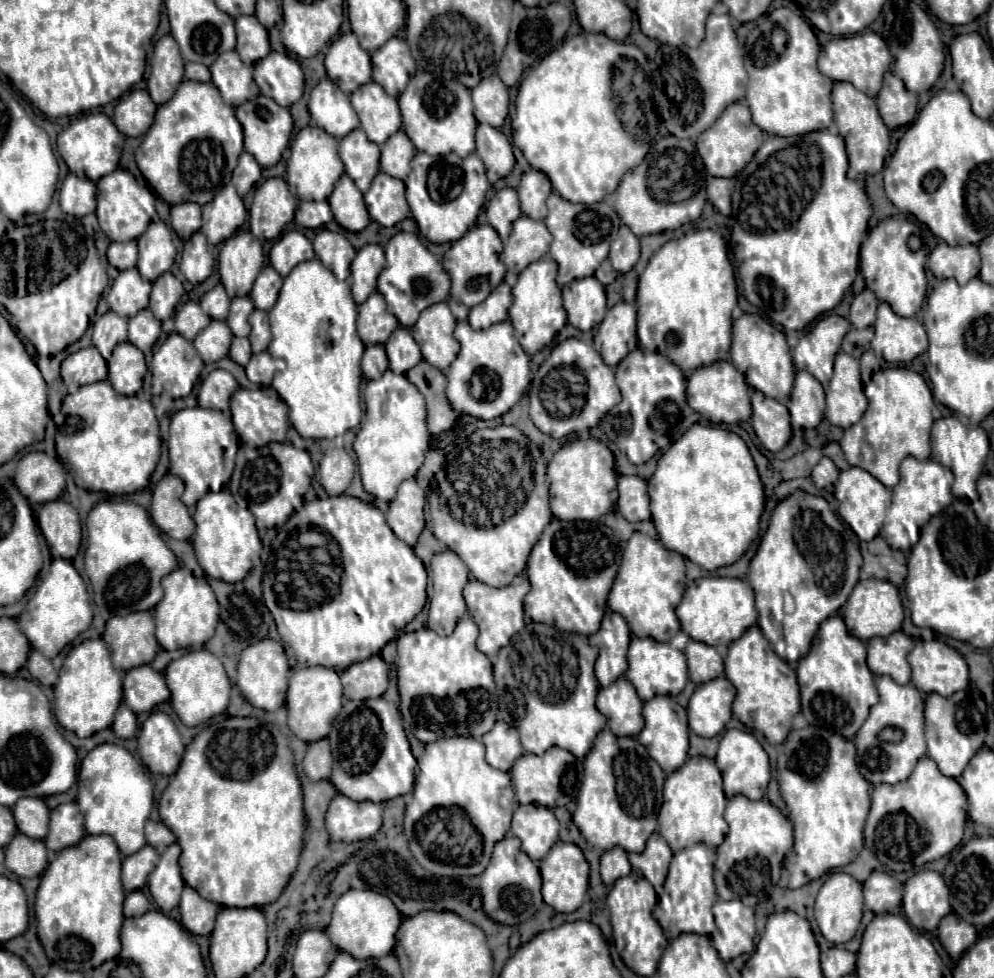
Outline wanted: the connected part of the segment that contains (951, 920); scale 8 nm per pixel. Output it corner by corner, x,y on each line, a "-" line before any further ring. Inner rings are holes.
950,913
940,921
938,939
952,959
960,959
960,955
976,941
976,929
964,919
958,919
958,915

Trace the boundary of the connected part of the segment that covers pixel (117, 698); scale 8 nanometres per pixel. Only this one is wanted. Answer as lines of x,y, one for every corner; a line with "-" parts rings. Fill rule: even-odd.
102,639
82,641
78,647
74,647
68,653
60,669
60,679
54,685
54,695
56,695
54,715
58,723
64,729
74,731
78,737
90,737
110,727
114,713
122,701
123,676
124,672
114,666
112,655
108,647
102,643

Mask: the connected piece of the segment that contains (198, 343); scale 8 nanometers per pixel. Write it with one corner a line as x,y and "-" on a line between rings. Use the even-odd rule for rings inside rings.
212,321
206,331
200,331
194,339
194,347
200,353
204,363
220,361
228,355
230,343
232,343
232,331
226,327
224,321

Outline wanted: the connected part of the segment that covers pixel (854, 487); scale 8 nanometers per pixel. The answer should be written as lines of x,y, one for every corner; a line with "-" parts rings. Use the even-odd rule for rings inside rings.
850,467
846,471
840,471
836,489
834,489
834,497
838,499
840,507
838,507
838,515
854,529
854,533
862,539
862,541
872,541
886,517
886,509
890,507
892,501
892,493
888,487
884,487
876,477
872,477
868,471
860,469
860,467

